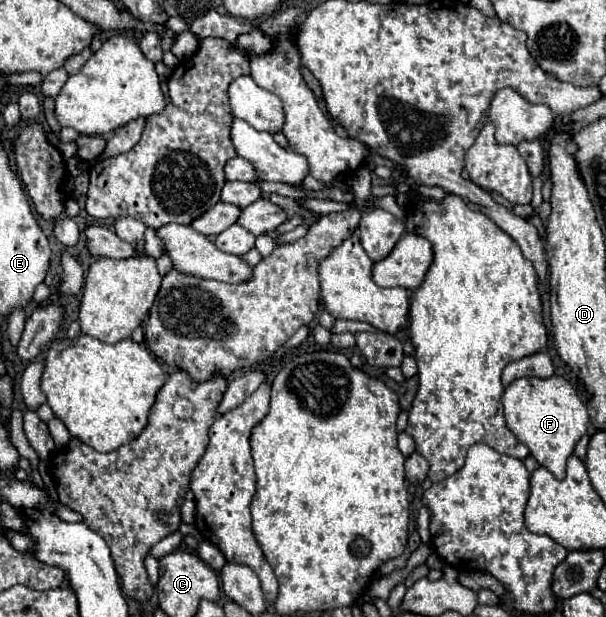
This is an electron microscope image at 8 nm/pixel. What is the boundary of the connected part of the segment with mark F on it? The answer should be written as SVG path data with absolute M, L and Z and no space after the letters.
M561 376L519 378L505 388L501 402L509 430L531 450L531 456L543 468L555 474L555 478L563 480L565 462L573 454L579 438L587 432L589 424L589 412L579 392Z

